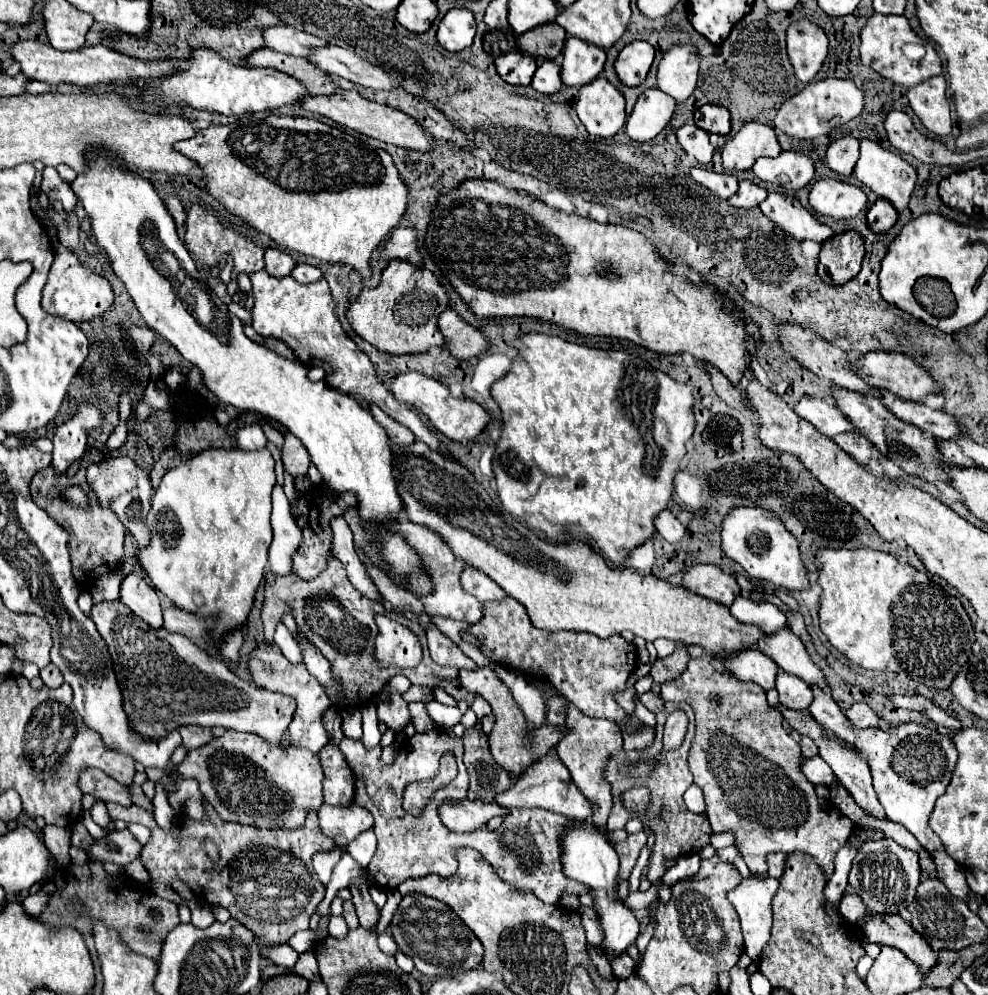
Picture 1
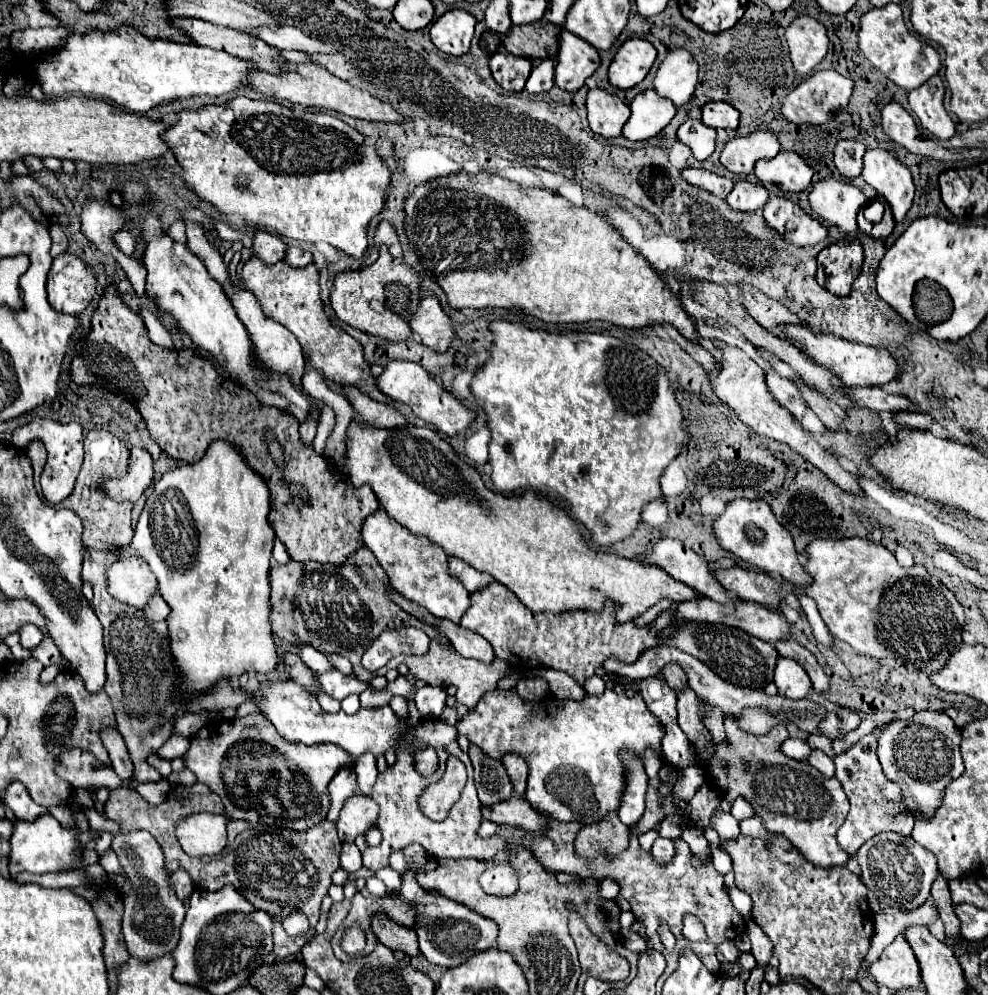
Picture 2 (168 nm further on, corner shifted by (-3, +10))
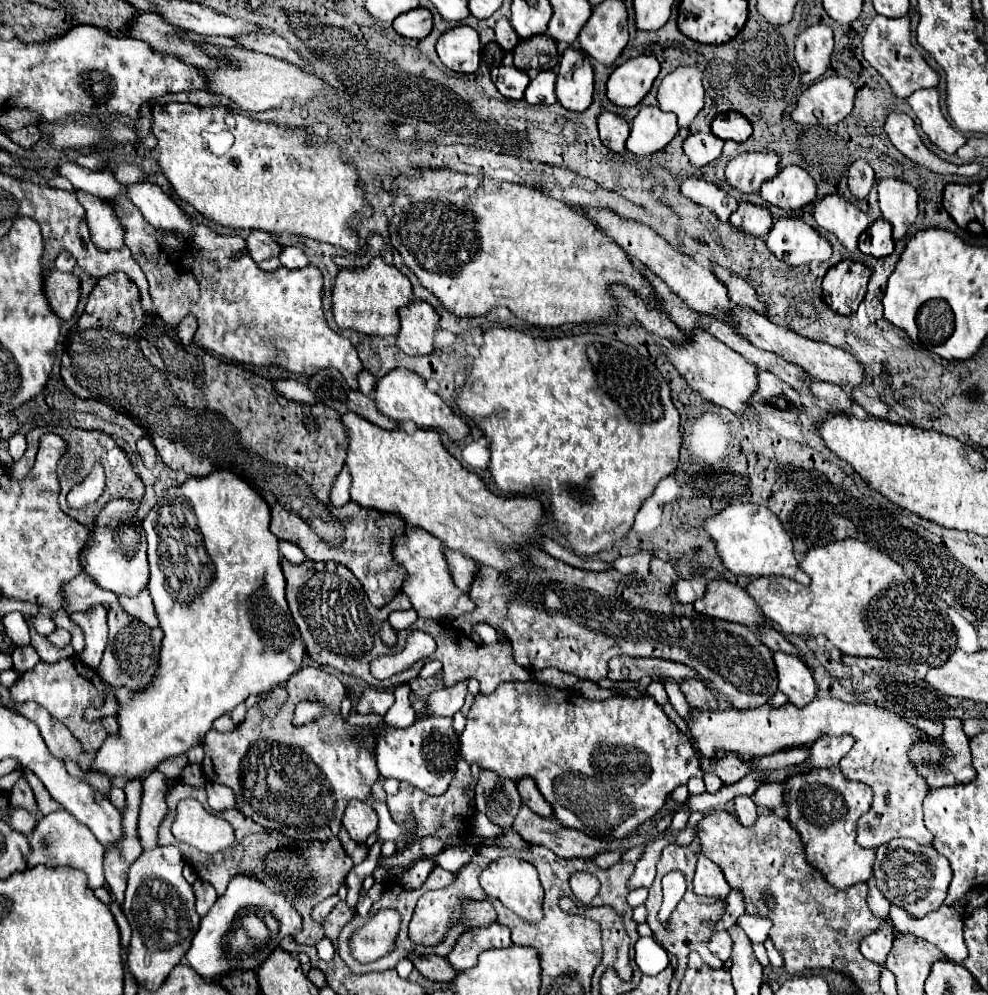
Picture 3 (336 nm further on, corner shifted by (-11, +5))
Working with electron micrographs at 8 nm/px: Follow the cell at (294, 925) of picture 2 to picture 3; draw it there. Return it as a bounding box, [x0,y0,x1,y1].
[185,873,301,979]

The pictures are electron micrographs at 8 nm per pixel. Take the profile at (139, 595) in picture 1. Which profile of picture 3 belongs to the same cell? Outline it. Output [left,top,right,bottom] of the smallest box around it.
[81,499,149,595]

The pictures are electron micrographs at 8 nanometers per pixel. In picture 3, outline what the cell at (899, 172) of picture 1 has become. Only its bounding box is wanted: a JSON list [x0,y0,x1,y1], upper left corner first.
[877,179,917,241]

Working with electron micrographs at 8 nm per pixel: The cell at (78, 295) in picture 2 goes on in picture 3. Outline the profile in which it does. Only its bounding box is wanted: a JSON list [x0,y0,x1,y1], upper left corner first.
[43,269,79,319]

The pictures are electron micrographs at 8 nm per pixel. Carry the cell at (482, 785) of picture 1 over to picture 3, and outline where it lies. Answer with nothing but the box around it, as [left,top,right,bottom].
[475,769,521,831]

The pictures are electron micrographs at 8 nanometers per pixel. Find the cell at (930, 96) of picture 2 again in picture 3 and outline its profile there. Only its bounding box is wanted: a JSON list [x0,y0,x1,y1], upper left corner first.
[907,89,965,155]

